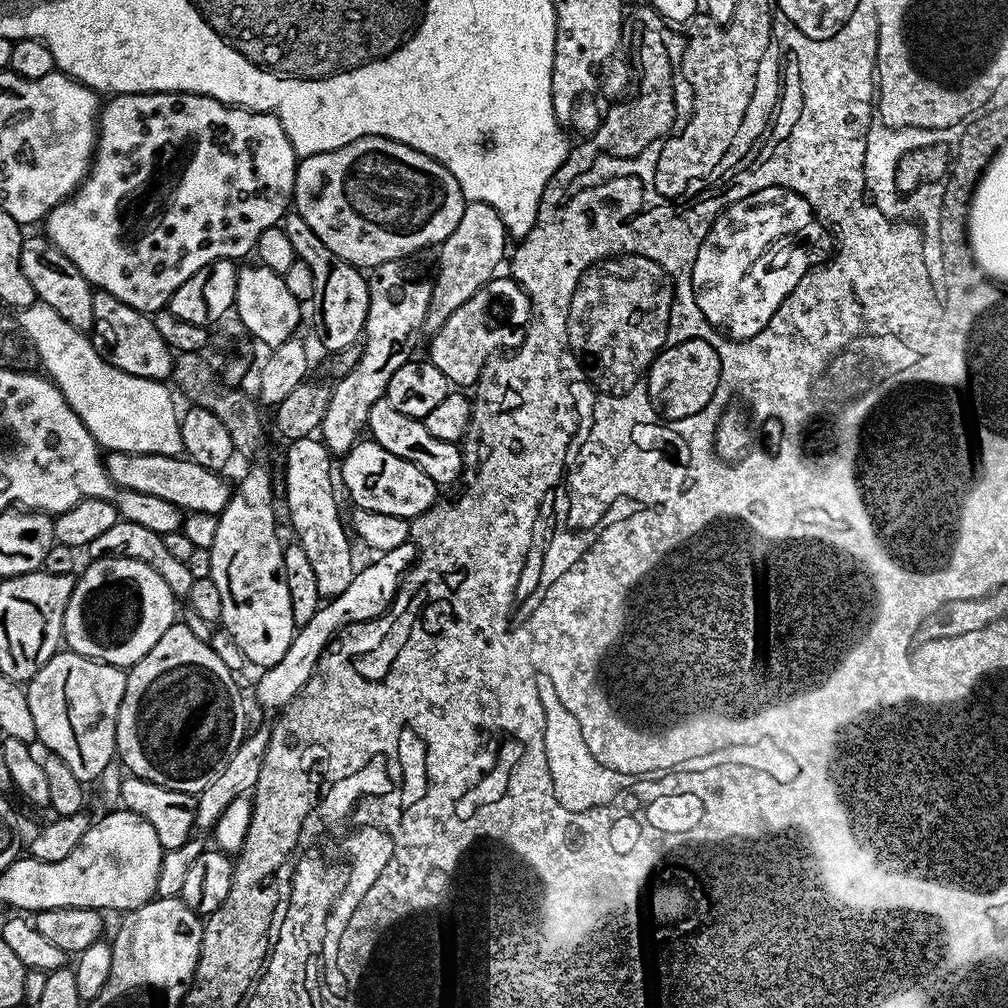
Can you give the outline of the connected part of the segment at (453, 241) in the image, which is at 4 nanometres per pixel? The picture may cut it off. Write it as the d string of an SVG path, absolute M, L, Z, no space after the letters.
M477 200L465 203L462 218L458 226L454 226L454 234L447 236L438 248L440 261L436 264L436 280L431 281L430 306L424 319L425 333L437 332L446 318L450 318L450 314L462 306L462 302L470 302L470 298L474 298L474 294L478 294L478 290L499 273L496 271L503 260L505 263L508 240L510 233L491 206Z

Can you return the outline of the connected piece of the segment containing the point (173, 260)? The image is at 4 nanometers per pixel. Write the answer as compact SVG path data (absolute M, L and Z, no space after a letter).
M139 92L138 94L122 94L112 96L103 101L98 117L96 133L96 155L92 158L92 167L79 188L68 199L63 200L43 221L42 228L48 239L82 270L82 274L93 289L106 291L114 295L134 310L147 314L155 314L168 307L168 300L190 278L190 274L198 274L202 266L215 260L239 261L255 249L262 230L277 227L283 221L285 212L293 203L292 191L296 181L298 157L286 130L282 130L282 122L270 112L253 112L250 108L241 108L223 104L209 96L190 94L189 92Z

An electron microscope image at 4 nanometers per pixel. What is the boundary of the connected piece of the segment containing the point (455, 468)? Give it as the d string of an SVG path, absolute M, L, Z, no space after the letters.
M383 398L370 406L366 432L378 446L382 446L382 450L390 450L390 454L398 454L398 458L406 458L406 462L414 462L418 470L430 474L437 486L454 483L460 471L465 471L464 454L459 443L451 444L442 442L442 438L434 438L434 434L426 430L423 420L411 420L406 414L398 414L398 410Z

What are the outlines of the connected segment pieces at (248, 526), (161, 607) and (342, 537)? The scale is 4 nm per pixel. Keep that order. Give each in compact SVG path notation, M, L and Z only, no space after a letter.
M258 461L252 462L254 464L245 472L239 484L237 482L227 505L218 514L214 542L211 543L209 552L210 577L218 589L222 605L219 619L221 627L242 650L245 661L263 670L274 666L286 654L296 625L290 605L290 590L287 589L286 583L284 546L278 538L276 516L272 506L272 476L267 464Z
M97 557L90 563L84 572L79 573L67 604L63 634L65 645L92 660L101 660L116 667L132 667L154 648L170 626L177 623L178 598L162 576L144 562L128 557Z
M311 436L291 441L287 447L288 453L284 456L284 500L288 503L288 516L292 519L293 530L296 531L295 539L302 546L302 550L306 550L306 558L310 558L310 566L318 578L318 594L322 598L331 598L342 594L342 590L350 586L354 575L352 544L344 533L346 524L345 521L344 524L340 521L340 508L336 505L336 492L332 489L334 457L323 440Z

